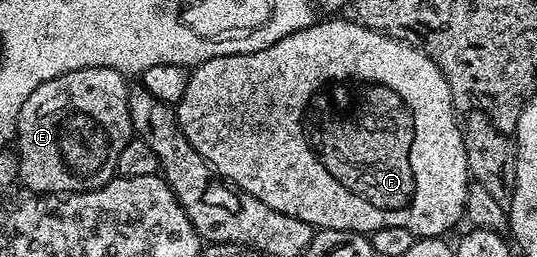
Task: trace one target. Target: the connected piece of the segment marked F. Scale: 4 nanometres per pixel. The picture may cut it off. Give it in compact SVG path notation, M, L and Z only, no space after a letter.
M329 17L322 21L314 21L310 27L299 29L282 39L274 38L273 43L266 42L259 51L245 51L241 55L225 55L219 53L207 61L197 64L189 71L187 89L183 89L183 97L177 104L177 120L191 145L212 165L214 171L222 179L246 191L251 197L263 201L263 205L271 205L284 215L299 217L299 221L307 221L314 229L343 229L372 233L387 226L398 226L407 229L415 237L445 237L448 231L465 219L465 206L471 176L465 152L465 137L461 134L461 124L457 110L453 107L451 89L447 85L447 77L417 47L406 43L403 39L393 39L365 27L359 21Z

